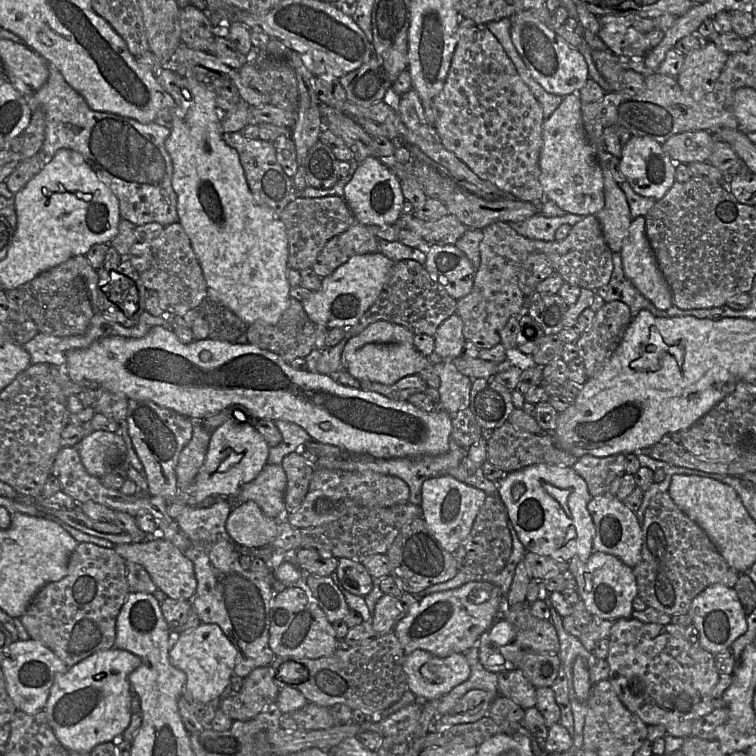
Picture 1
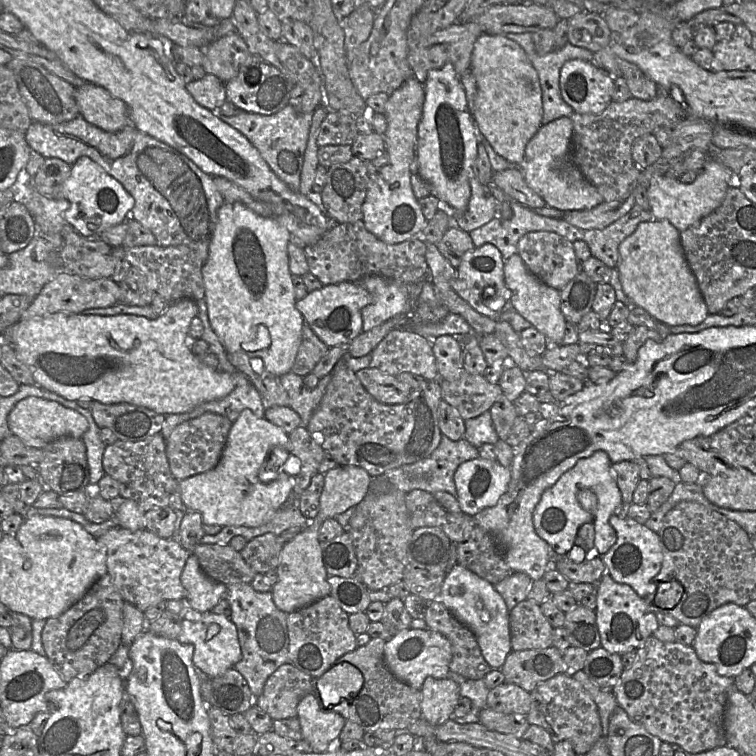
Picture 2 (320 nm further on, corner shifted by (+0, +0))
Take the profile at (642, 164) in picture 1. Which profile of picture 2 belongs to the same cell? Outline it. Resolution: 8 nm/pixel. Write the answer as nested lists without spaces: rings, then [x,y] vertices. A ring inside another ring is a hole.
[[[712,157],[707,160],[696,179],[689,184],[665,175],[653,176],[647,187],[649,211],[652,212],[655,219],[667,220],[680,232],[684,231],[721,205],[735,176],[738,175]]]

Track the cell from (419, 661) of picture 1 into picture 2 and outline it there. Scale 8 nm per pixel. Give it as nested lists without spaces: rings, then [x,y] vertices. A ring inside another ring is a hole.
[[[427,677],[421,688],[422,718],[434,726],[452,718],[460,695],[459,685],[450,678]]]

